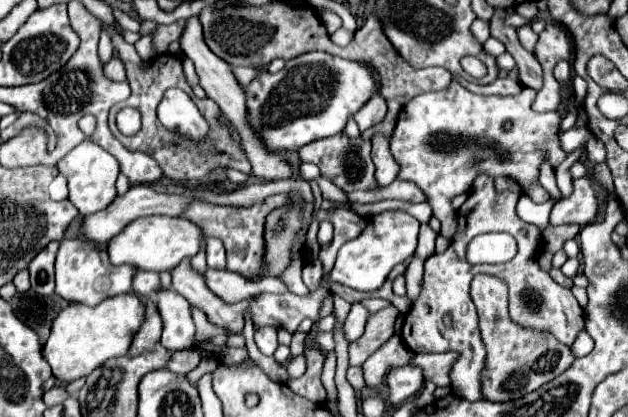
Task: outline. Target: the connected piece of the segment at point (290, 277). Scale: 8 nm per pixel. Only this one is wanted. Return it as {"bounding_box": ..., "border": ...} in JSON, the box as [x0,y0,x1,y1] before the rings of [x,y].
{"bounding_box":[281,255,309,295],"border":[[[295,255],[295,259],[293,259],[291,267],[281,275],[281,281],[289,287],[289,291],[291,291],[291,293],[307,295],[307,293],[309,293],[309,289],[305,287],[303,279],[301,279],[301,267],[303,267],[303,263],[299,261],[299,255]]]}

